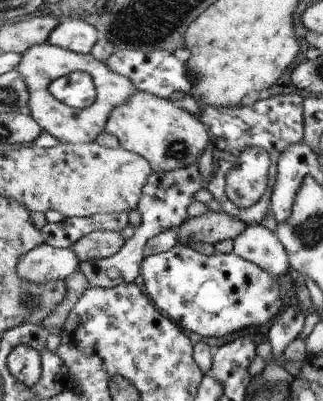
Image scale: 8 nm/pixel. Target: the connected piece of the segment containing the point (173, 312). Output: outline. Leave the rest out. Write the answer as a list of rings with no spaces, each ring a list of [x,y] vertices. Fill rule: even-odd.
[[[177,243],[167,252],[144,258],[140,274],[152,303],[184,331],[194,331],[200,337],[224,337],[251,325],[264,325],[284,309],[280,301],[282,284],[278,284],[276,277],[234,252],[206,256]]]

